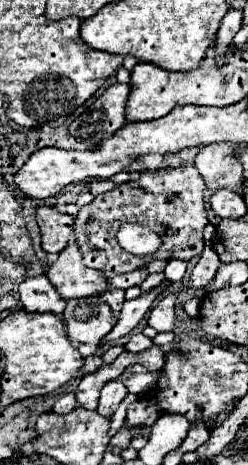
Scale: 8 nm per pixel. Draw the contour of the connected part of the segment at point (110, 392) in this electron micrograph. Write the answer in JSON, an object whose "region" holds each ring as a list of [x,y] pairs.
{"region":[[[126,369],[126,371],[122,373],[122,377],[112,379],[112,381],[108,381],[108,383],[104,385],[104,389],[102,389],[102,393],[100,393],[100,405],[98,405],[98,413],[100,413],[100,415],[110,417],[110,415],[118,409],[118,403],[120,403],[120,401],[126,397],[126,393],[128,393],[124,381],[126,381],[128,377],[132,377],[132,375],[134,375],[134,373],[132,373],[130,369]]]}

